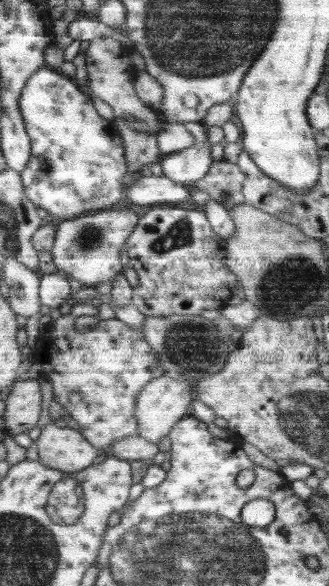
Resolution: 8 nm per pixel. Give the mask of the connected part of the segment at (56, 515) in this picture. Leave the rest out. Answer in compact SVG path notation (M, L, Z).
M72 474L53 484L45 508L50 519L60 525L74 524L84 509L83 486Z

